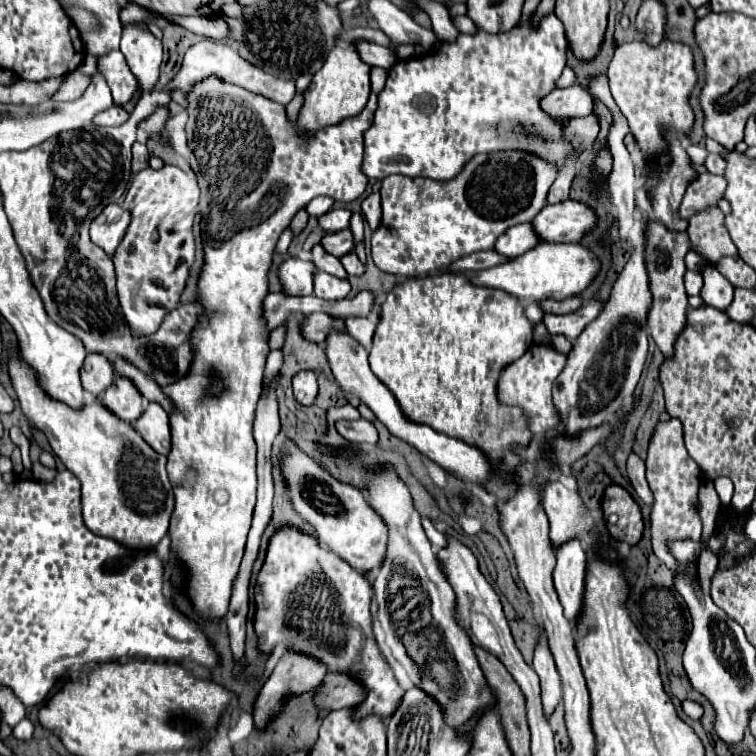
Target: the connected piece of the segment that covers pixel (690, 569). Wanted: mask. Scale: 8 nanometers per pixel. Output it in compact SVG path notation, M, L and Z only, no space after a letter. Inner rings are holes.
M669 419L659 421L655 425L649 449L647 449L647 483L653 491L653 511L651 511L651 537L653 537L653 551L661 563L665 563L675 575L695 575L697 577L697 561L693 563L677 563L677 557L665 549L665 541L683 541L689 537L691 541L701 539L703 523L699 517L699 485L703 481L703 473L699 465L689 457L685 449L681 421Z

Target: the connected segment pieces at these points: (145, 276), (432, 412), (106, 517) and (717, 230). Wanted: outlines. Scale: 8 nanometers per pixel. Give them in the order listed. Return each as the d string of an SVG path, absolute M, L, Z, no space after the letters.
M173 165L139 171L125 195L123 207L129 209L133 219L113 263L117 271L119 303L135 335L157 331L165 313L179 305L189 265L195 259L193 219L197 215L197 203L199 187L195 177Z
M435 273L427 277L401 279L387 293L373 337L373 349L369 353L371 371L391 389L403 413L411 421L425 423L439 433L463 439L465 443L483 449L489 459L493 459L497 473L489 479L485 489L495 499L497 507L519 489L509 475L517 465L521 465L519 457L511 451L511 445L527 445L533 435L525 429L525 415L519 407L505 407L497 401L495 387L501 367L519 359L533 343L531 329L533 323L525 317L525 309L517 297L509 297L509 293L501 289L479 287L471 283L465 273Z
M9 341L7 349L9 377L25 417L45 433L53 453L81 481L85 525L93 533L111 537L123 545L153 549L169 529L173 513L173 491L165 471L167 457L151 449L131 423L109 413L99 401L81 409L69 409L61 401L53 401L37 385L33 369L21 361L19 341Z
M709 209L691 217L687 233L691 237L691 249L709 259L709 265L715 265L725 255L737 255L725 229L725 215L721 209Z

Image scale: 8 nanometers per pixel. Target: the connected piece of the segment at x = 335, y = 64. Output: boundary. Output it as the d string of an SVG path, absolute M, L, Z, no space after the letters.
M355 43L347 47L335 47L325 59L325 65L313 75L311 85L305 91L305 103L297 119L301 131L315 133L325 125L335 125L345 117L357 115L365 107L367 97L371 93L369 73L371 73L371 65L361 61L361 55Z

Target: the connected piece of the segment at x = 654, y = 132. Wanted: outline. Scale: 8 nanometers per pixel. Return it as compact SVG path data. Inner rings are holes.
M663 39L657 47L651 47L645 41L631 41L615 49L615 55L609 63L609 87L641 147L643 173L655 173L659 167L669 165L671 157L665 131L673 131L681 139L689 137L693 131L695 113L689 97L695 85L695 59L687 43Z

